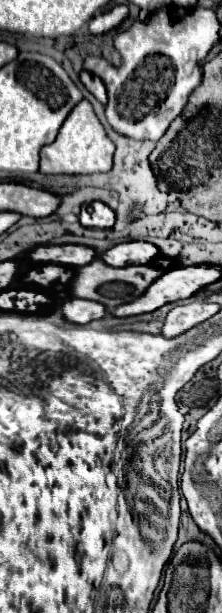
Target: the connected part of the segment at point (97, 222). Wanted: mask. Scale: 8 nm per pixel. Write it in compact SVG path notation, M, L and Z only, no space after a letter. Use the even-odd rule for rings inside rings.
M102 202L88 204L80 214L80 224L86 228L112 228L116 214Z

